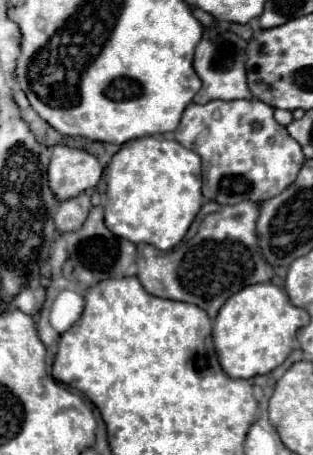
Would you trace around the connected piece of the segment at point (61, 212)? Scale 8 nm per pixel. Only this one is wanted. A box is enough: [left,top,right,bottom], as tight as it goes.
[55,193,91,233]

